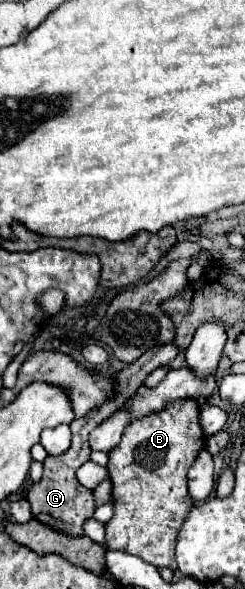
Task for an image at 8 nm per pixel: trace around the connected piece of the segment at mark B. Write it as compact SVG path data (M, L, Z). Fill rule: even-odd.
M193 398L171 400L163 410L127 424L121 442L109 452L107 464L115 504L115 514L105 524L109 550L139 556L157 568L177 568L177 536L195 504L187 490L187 470L201 448L205 448L205 440L199 426L199 404Z

